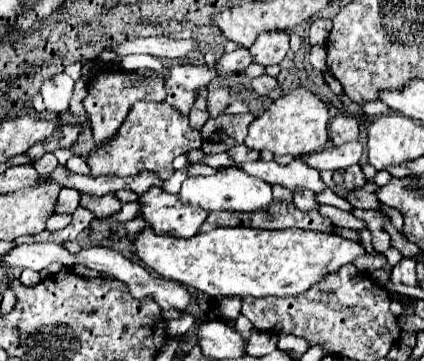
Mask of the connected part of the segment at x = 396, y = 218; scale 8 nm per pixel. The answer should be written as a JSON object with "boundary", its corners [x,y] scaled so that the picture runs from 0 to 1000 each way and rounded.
{"boundary":[[[896,562],[896,576],[917,598],[925,620],[950,651],[948,629],[950,629],[950,618],[953,618],[953,604],[950,604],[948,593],[939,582],[920,576],[901,562]]]}

